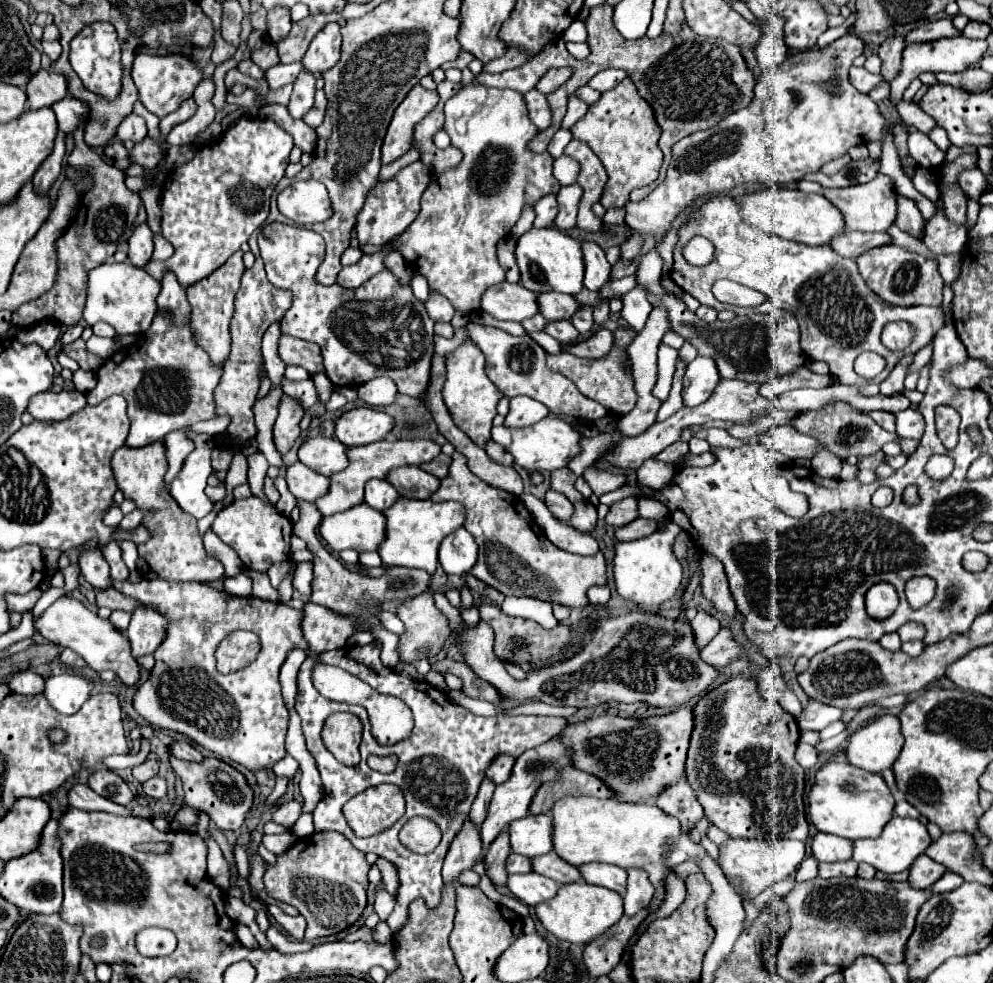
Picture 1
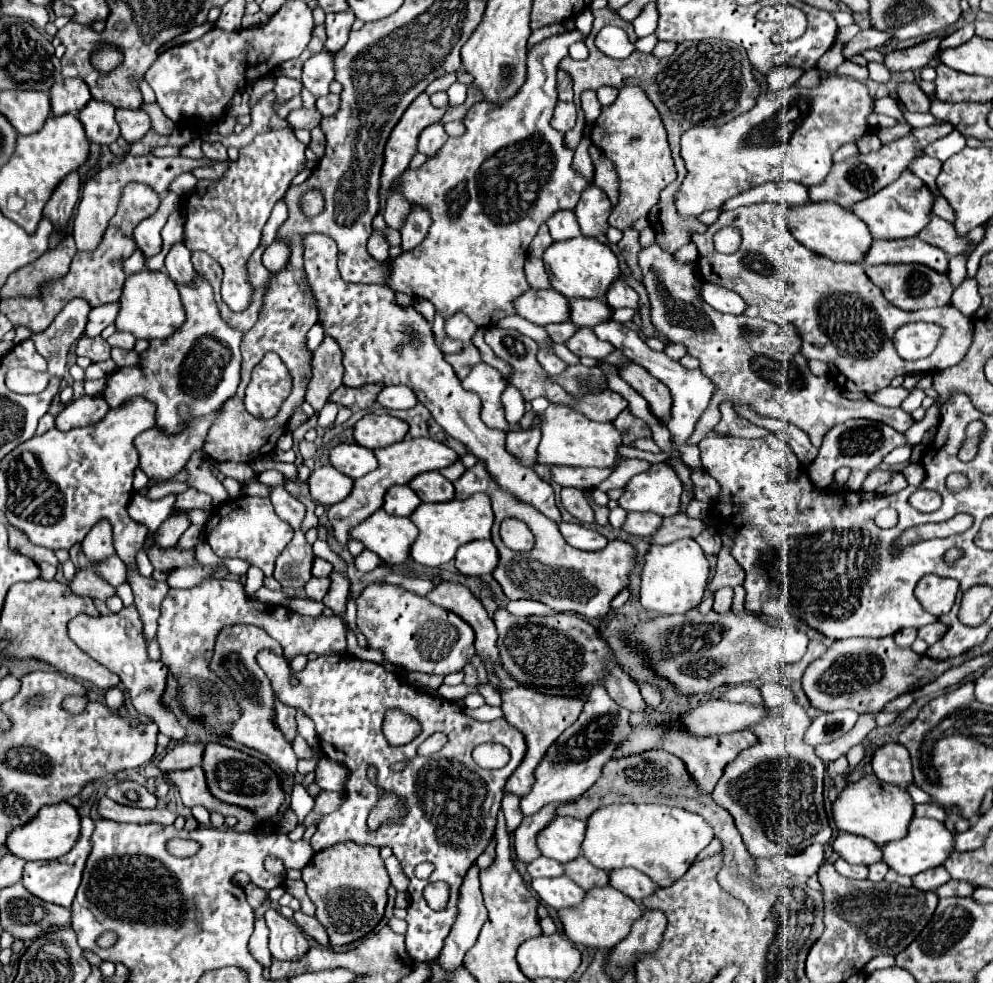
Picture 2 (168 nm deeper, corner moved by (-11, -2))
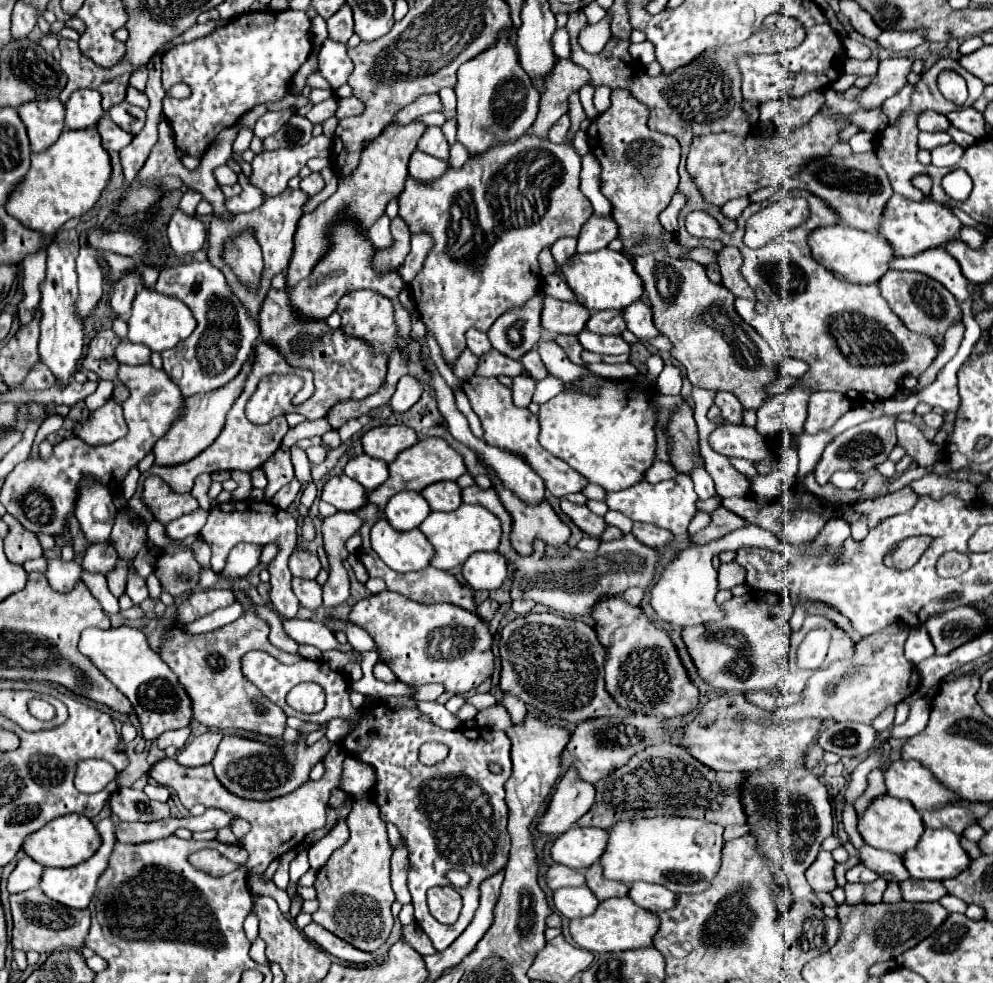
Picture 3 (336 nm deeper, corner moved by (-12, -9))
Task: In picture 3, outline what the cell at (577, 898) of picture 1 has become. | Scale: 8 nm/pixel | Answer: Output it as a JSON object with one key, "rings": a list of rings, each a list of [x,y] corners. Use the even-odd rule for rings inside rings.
{"rings":[[[628,896],[624,898],[608,898],[598,904],[596,912],[592,916],[570,920],[570,934],[572,940],[594,954],[604,952],[618,952],[618,950],[630,950],[630,948],[642,948],[650,946],[654,934],[658,932],[658,918],[656,914],[636,906]]]}

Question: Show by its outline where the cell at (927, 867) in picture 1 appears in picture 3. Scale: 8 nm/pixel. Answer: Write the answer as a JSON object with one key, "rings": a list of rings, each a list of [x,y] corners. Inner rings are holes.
{"rings":[[[908,878],[908,880],[900,882],[900,888],[902,888],[904,900],[908,900],[908,902],[936,902],[944,894],[948,894],[944,884],[938,880],[912,880],[912,878]]]}

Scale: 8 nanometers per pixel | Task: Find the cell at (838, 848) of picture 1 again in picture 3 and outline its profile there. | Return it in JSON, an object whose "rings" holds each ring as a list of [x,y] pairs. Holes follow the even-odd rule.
{"rings":[[[862,846],[858,848],[858,858],[866,868],[874,870],[878,876],[882,876],[888,882],[902,882],[908,878],[908,872],[902,864],[902,856],[898,854],[876,850],[872,846]]]}

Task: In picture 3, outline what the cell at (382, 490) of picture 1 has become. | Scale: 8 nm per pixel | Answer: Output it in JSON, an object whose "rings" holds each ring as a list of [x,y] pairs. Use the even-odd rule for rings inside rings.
{"rings":[[[400,492],[392,496],[386,504],[386,518],[394,530],[418,528],[430,514],[428,502],[416,492]]]}

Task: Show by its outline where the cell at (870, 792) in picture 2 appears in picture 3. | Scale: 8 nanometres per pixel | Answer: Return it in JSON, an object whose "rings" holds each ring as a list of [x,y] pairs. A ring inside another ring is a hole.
{"rings":[[[882,794],[874,798],[868,804],[868,808],[862,812],[862,816],[858,818],[858,832],[864,838],[864,842],[872,848],[888,850],[894,854],[904,854],[906,850],[918,844],[920,834],[924,832],[924,824],[922,824],[920,814],[912,808],[912,804],[908,804],[906,800],[898,800],[888,794]]]}

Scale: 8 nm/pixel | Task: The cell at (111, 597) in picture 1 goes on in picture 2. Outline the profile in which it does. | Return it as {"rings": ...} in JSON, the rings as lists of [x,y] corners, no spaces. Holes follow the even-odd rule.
{"rings":[[[77,569],[75,577],[69,581],[69,587],[75,595],[89,595],[91,599],[101,599],[101,601],[115,595],[115,587],[107,585],[105,581],[99,581],[93,569]]]}

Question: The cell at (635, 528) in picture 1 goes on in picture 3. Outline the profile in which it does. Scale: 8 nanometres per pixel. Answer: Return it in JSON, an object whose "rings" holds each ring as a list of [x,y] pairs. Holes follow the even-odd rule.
{"rings":[[[720,506],[718,510],[712,512],[712,520],[710,520],[708,528],[692,534],[692,536],[690,536],[690,542],[692,542],[692,544],[708,544],[708,542],[712,542],[712,540],[716,540],[716,538],[722,538],[722,536],[726,536],[728,532],[744,526],[744,524],[746,524],[744,518],[740,518],[740,516],[736,516],[734,512],[730,512],[730,510],[726,510],[724,506]]]}

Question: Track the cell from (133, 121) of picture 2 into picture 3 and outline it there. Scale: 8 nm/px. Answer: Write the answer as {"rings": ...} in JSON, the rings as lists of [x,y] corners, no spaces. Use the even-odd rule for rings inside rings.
{"rings":[[[120,102],[116,106],[110,108],[108,116],[122,128],[126,130],[128,134],[140,134],[142,126],[144,126],[144,120],[146,120],[146,112],[140,110],[138,106],[132,106],[128,102]]]}

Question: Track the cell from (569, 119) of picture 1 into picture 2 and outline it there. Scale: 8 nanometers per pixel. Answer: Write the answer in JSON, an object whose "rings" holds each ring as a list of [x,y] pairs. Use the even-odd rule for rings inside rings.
{"rings":[[[584,91],[581,93],[580,99],[586,122],[594,123],[597,117],[599,117],[602,107],[597,97],[595,97],[595,91]]]}

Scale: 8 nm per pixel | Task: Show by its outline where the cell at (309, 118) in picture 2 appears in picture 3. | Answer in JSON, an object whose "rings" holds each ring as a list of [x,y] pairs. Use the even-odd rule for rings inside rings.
{"rings":[[[328,98],[328,100],[316,104],[316,106],[306,114],[306,118],[308,118],[312,124],[322,124],[322,122],[328,120],[330,116],[334,116],[334,110],[336,110],[336,98]]]}

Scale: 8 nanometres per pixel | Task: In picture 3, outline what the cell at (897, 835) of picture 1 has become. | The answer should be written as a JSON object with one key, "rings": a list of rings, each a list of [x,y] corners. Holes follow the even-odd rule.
{"rings":[[[926,828],[918,846],[902,856],[910,878],[946,880],[958,876],[970,862],[960,846],[960,836],[952,830]]]}

